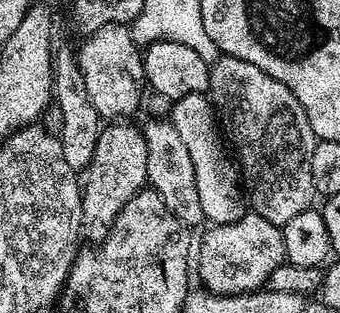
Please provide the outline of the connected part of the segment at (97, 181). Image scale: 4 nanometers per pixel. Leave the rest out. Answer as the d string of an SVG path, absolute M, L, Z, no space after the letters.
M112 124L109 128L101 129L98 136L98 148L94 148L94 160L88 166L82 178L82 197L80 199L80 212L86 234L93 238L93 243L103 243L112 229L112 223L117 216L128 207L128 201L145 189L148 181L148 169L146 168L146 140L139 129L132 126L120 126L124 124Z

